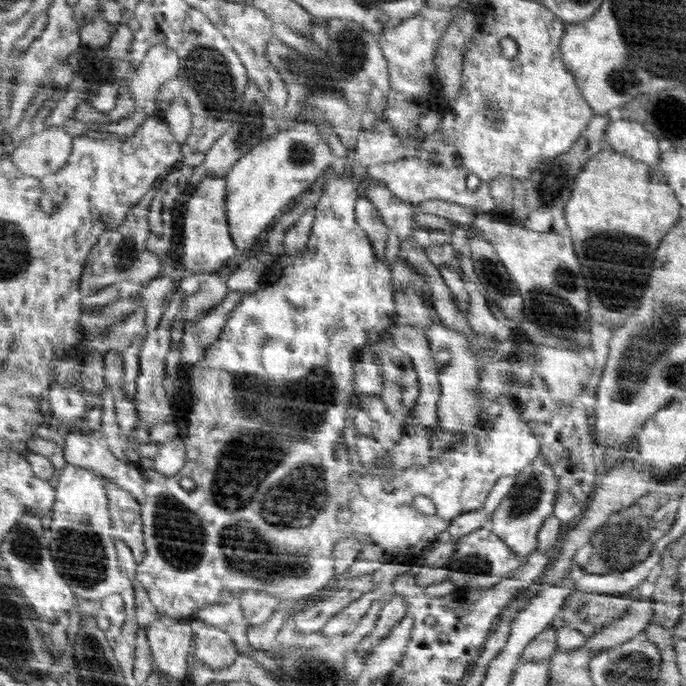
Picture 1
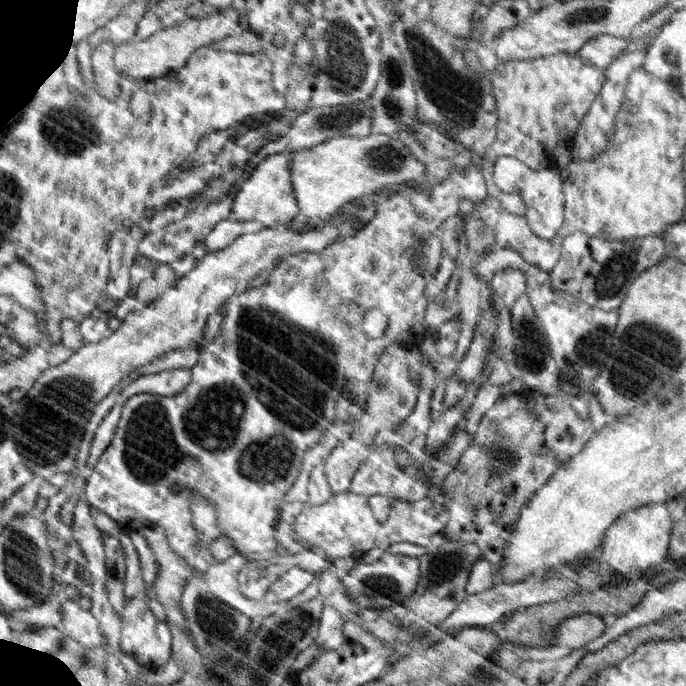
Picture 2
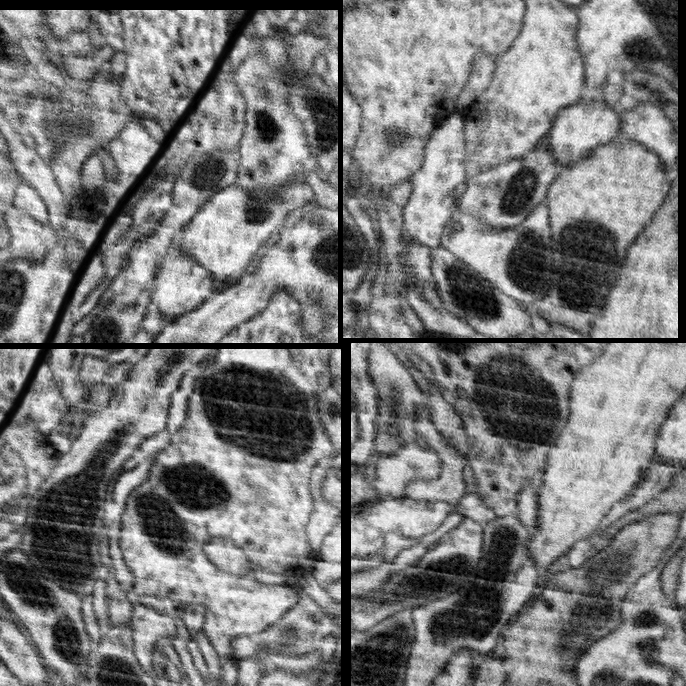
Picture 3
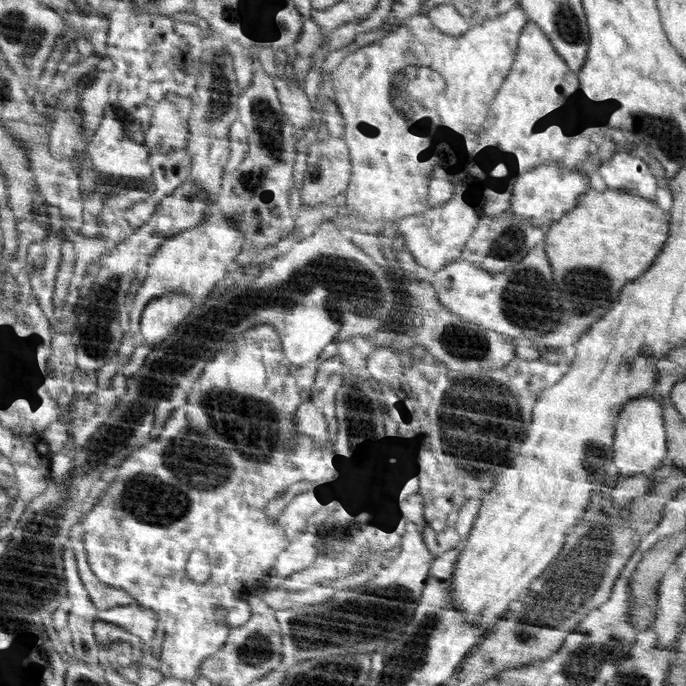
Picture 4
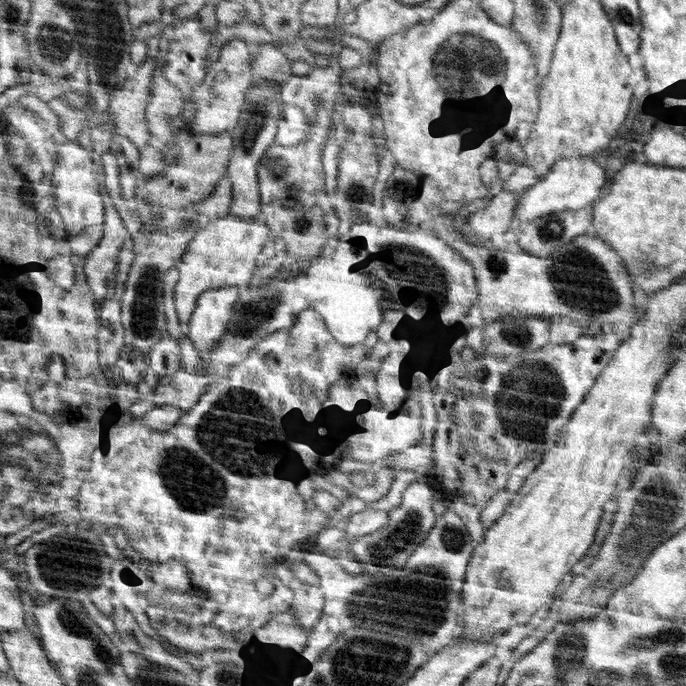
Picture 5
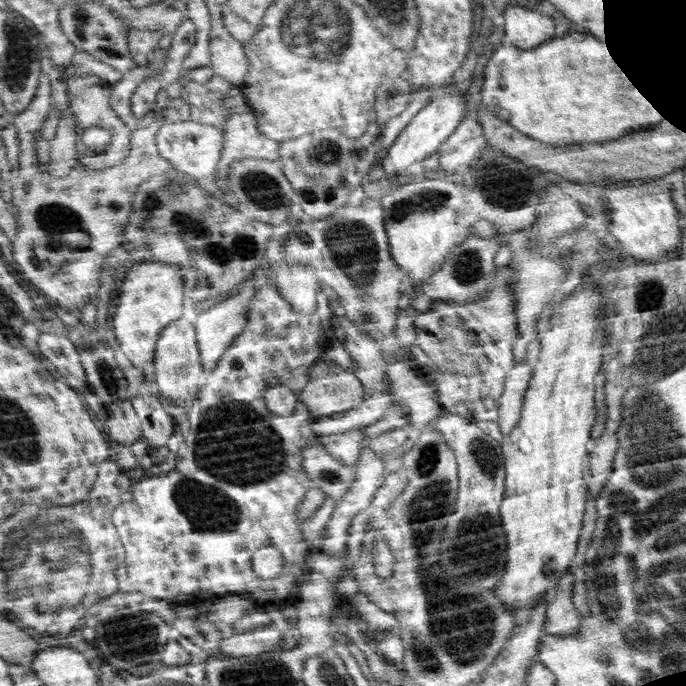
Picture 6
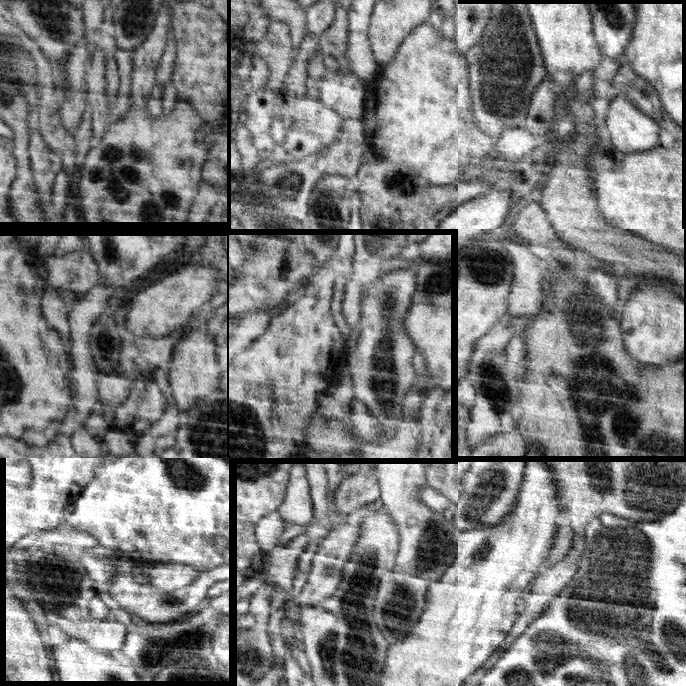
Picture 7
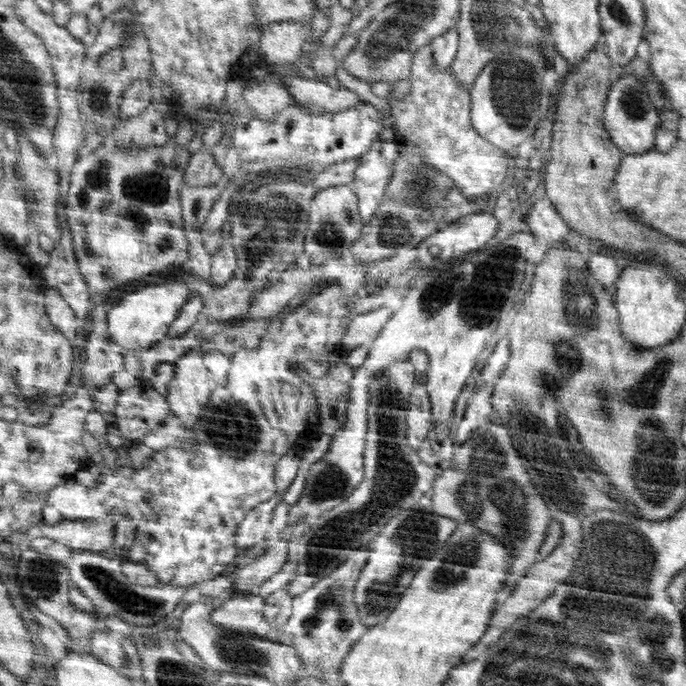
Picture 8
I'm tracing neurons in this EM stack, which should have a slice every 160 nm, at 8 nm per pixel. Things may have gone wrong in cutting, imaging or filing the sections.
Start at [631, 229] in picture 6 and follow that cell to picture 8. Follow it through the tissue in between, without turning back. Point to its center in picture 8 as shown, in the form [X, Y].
[651, 310]

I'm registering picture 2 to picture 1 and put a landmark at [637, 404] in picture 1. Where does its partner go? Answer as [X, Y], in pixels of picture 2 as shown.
[613, 497]

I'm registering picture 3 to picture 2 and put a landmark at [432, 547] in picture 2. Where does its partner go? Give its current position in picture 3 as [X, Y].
[498, 514]

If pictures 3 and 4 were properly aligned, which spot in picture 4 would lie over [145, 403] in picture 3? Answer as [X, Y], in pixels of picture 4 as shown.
[136, 414]

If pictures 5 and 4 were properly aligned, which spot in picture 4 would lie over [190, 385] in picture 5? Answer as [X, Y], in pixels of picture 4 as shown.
[143, 407]

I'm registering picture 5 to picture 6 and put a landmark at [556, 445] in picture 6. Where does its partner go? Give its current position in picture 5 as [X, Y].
[531, 557]

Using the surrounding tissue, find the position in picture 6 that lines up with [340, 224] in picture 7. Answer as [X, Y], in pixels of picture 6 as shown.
[284, 209]

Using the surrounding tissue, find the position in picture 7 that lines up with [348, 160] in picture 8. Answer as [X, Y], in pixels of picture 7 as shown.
[343, 156]

